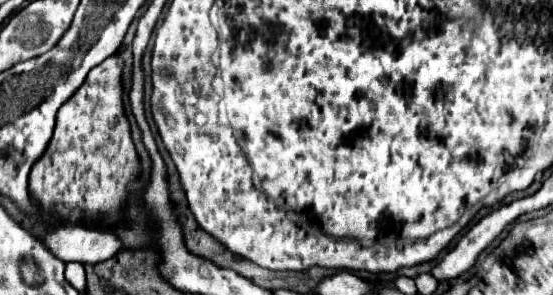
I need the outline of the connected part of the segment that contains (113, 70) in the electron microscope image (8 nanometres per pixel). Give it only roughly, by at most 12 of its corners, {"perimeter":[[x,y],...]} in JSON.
{"perimeter":[[121,58],[61,106],[29,196],[115,220],[135,180]]}

